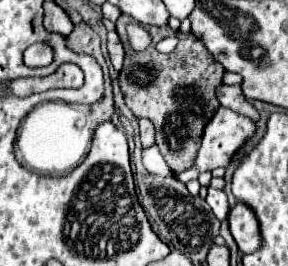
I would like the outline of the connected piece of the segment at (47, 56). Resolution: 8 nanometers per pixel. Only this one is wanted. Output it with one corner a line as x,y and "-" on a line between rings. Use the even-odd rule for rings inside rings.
40,46
40,48
30,48
28,52
24,52
24,64
30,68
38,68
38,66
48,66
52,62
52,50
50,46

